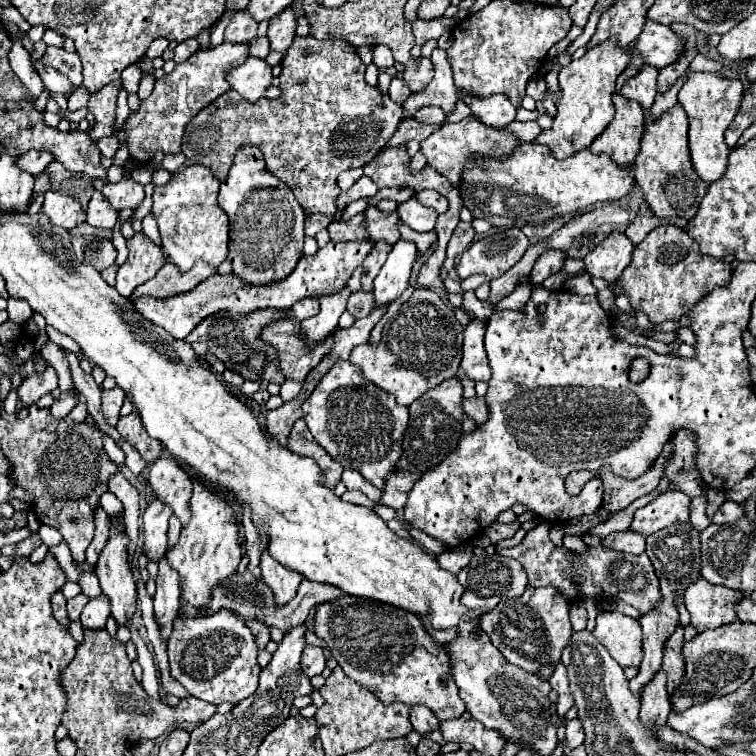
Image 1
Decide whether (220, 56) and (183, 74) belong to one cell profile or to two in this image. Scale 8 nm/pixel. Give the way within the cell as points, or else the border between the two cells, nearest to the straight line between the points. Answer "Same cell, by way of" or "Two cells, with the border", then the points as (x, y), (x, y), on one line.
Same cell, by way of (206, 69)

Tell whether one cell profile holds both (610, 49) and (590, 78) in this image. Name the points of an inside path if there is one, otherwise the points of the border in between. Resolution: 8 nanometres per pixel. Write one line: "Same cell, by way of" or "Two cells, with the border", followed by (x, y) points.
Same cell, by way of (596, 67)

